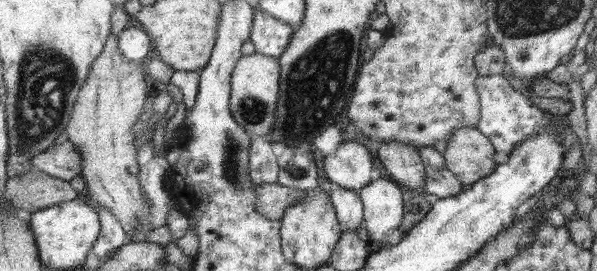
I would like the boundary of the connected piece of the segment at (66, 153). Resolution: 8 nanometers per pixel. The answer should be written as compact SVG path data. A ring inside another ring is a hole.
M67 140L64 143L53 145L47 152L37 154L33 158L33 166L55 178L66 181L80 176L83 171L83 157L75 143Z

